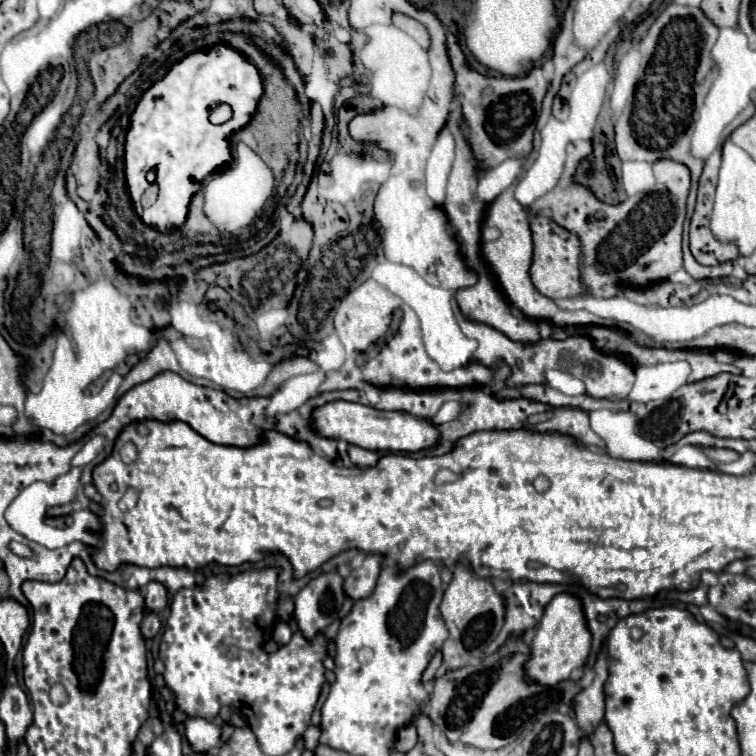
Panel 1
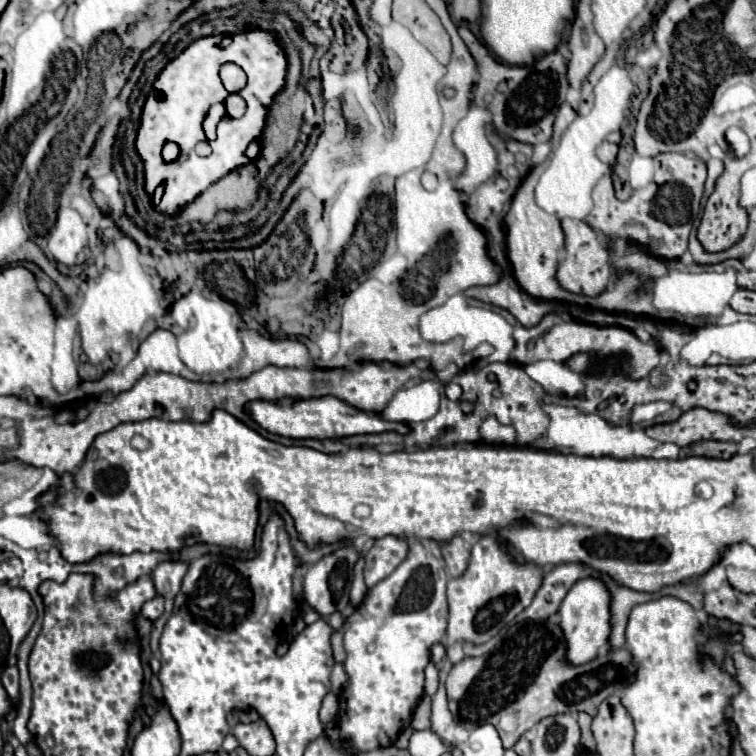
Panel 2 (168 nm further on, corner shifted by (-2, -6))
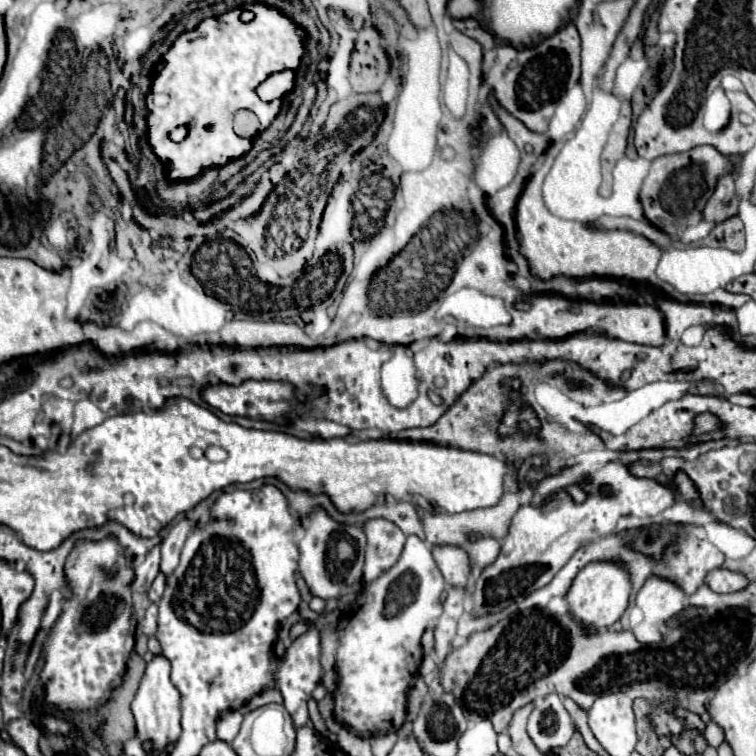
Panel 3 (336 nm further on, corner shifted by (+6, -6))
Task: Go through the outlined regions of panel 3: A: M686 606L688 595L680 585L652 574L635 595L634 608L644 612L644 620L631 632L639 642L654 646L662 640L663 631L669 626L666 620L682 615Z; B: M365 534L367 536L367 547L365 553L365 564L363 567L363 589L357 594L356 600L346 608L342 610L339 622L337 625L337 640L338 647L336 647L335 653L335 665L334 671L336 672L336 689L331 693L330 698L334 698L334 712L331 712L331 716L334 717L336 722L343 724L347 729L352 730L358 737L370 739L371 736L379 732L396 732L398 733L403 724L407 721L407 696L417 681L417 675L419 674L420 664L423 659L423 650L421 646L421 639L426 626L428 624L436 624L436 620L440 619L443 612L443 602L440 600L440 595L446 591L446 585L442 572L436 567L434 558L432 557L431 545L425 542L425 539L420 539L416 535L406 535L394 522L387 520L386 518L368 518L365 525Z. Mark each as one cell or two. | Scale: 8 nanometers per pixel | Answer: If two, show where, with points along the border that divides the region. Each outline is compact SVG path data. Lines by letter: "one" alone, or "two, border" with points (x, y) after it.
A: one
B: two, border (407, 535), (399, 558), (380, 575), (364, 584)

